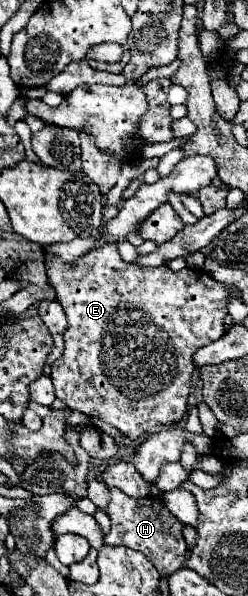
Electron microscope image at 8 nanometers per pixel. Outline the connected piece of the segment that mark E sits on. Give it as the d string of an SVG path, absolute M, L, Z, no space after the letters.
M115 244L91 250L73 266L53 256L47 258L45 264L49 282L69 320L69 328L65 330L65 352L51 366L55 396L71 410L79 410L89 418L99 416L113 424L129 440L151 434L155 426L179 422L187 412L191 374L195 372L191 356L223 336L223 318L227 314L227 296L231 290L201 270L183 268L173 272L167 266L139 270L139 266L119 258Z

